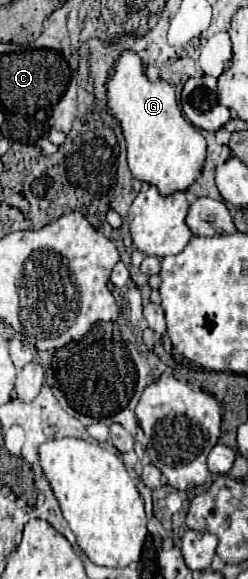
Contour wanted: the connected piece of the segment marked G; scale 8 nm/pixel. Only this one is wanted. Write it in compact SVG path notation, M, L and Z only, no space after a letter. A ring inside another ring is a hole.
M123 52L115 74L107 82L109 110L121 120L127 142L127 162L131 174L155 186L159 194L185 192L195 182L205 164L205 138L185 120L169 82L149 82L143 64L135 52Z

